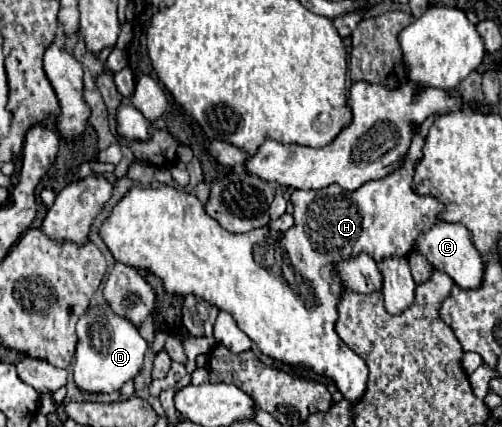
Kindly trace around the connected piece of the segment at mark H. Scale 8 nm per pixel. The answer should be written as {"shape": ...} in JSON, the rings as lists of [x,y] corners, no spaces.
{"shape":[[[414,126],[412,144],[400,168],[380,180],[370,180],[362,184],[354,192],[348,192],[336,184],[322,190],[296,190],[292,194],[296,214],[294,226],[286,234],[270,232],[268,226],[264,226],[262,230],[232,234],[206,214],[204,204],[196,196],[186,194],[184,190],[172,186],[132,186],[114,206],[110,216],[102,222],[100,238],[118,262],[154,272],[158,278],[162,278],[166,292],[182,296],[192,294],[204,298],[220,310],[230,312],[238,328],[250,336],[250,340],[262,350],[262,354],[282,360],[286,364],[312,368],[316,374],[332,378],[342,396],[350,402],[356,402],[366,390],[368,366],[340,340],[334,330],[338,316],[334,312],[334,304],[338,304],[338,292],[342,292],[342,284],[334,272],[334,262],[356,256],[360,252],[370,254],[374,260],[408,256],[414,248],[416,236],[438,220],[438,212],[442,212],[442,202],[432,196],[418,196],[412,190],[414,164],[418,162],[418,156],[422,156],[422,144],[424,138],[420,134],[420,126]]]}

